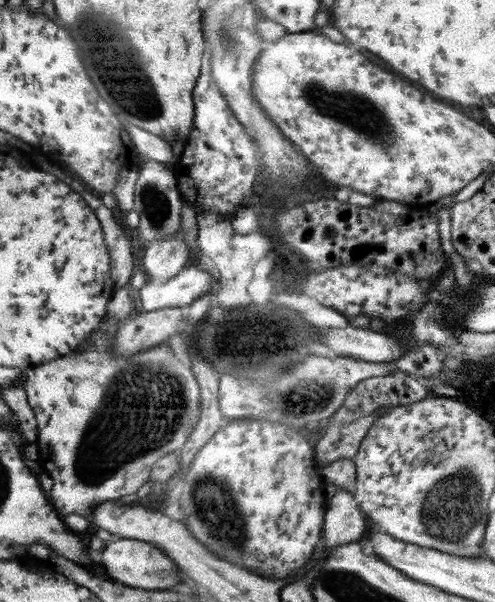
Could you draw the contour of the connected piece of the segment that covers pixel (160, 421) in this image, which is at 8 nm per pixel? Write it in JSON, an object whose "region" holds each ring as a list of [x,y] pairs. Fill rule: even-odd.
{"region":[[[101,327],[94,329],[94,332],[90,334],[90,338],[83,342],[83,351],[78,349],[71,351],[65,356],[50,360],[49,362],[31,367],[27,366],[24,370],[23,380],[19,380],[19,386],[23,387],[28,398],[28,404],[31,408],[37,422],[37,448],[39,450],[39,456],[36,460],[37,464],[42,468],[42,472],[49,475],[49,478],[53,480],[53,487],[51,489],[51,497],[49,500],[54,506],[54,509],[58,512],[61,518],[73,514],[81,514],[87,520],[91,522],[92,510],[95,504],[99,504],[107,501],[117,501],[121,496],[127,496],[127,494],[135,494],[137,490],[143,486],[146,482],[150,481],[149,473],[151,473],[151,467],[166,454],[170,452],[180,451],[183,448],[187,439],[191,437],[191,433],[199,422],[201,417],[201,393],[200,386],[195,380],[195,376],[191,374],[189,368],[185,366],[175,357],[175,354],[171,350],[171,347],[166,343],[152,346],[151,348],[143,349],[141,352],[131,353],[130,355],[116,355],[112,353],[112,337],[109,333],[106,333]],[[77,380],[93,380],[93,382],[99,382],[105,390],[105,398],[103,398],[103,404],[97,408],[97,410],[87,410],[83,408],[81,404],[77,404],[75,400],[75,386],[77,386]]]}

